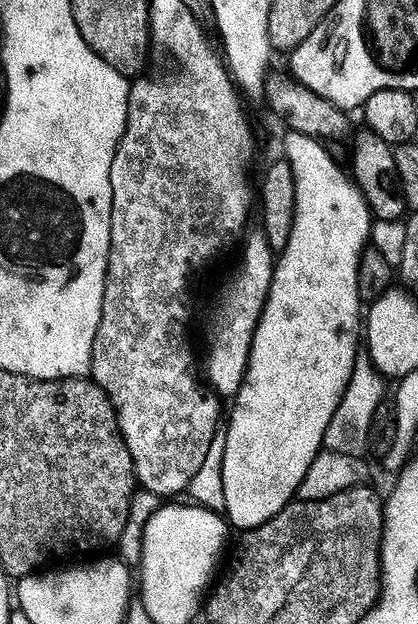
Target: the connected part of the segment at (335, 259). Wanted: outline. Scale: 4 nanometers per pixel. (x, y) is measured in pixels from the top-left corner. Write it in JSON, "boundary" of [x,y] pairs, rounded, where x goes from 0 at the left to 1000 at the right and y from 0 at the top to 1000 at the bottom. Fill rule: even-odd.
{"boundary":[[[691,208],[682,216],[677,255],[694,260],[694,272],[703,272],[703,317],[708,319],[708,335],[703,337],[703,362],[694,369],[694,388],[684,388],[679,402],[667,405],[651,433],[651,450],[646,452],[646,471],[636,490],[622,505],[617,522],[608,529],[608,542],[598,554],[593,569],[593,591],[584,595],[584,609],[567,625],[555,654],[555,668],[545,673],[545,692],[533,694],[536,732],[531,734],[531,792],[541,792],[533,825],[543,838],[557,848],[591,849],[627,843],[665,817],[675,817],[703,800],[713,785],[713,772],[732,761],[732,753],[742,753],[742,740],[775,718],[775,697],[780,683],[789,683],[789,670],[799,670],[799,657],[809,657],[809,644],[828,625],[828,619],[842,604],[842,595],[856,575],[852,566],[852,550],[866,545],[866,482],[856,471],[856,452],[852,450],[852,434],[861,418],[861,405],[871,402],[880,385],[880,364],[895,359],[885,345],[880,325],[866,317],[866,311],[852,301],[852,290],[842,287],[830,274],[823,276],[804,264],[804,256],[782,244],[778,232],[751,218],[713,215]]]}

